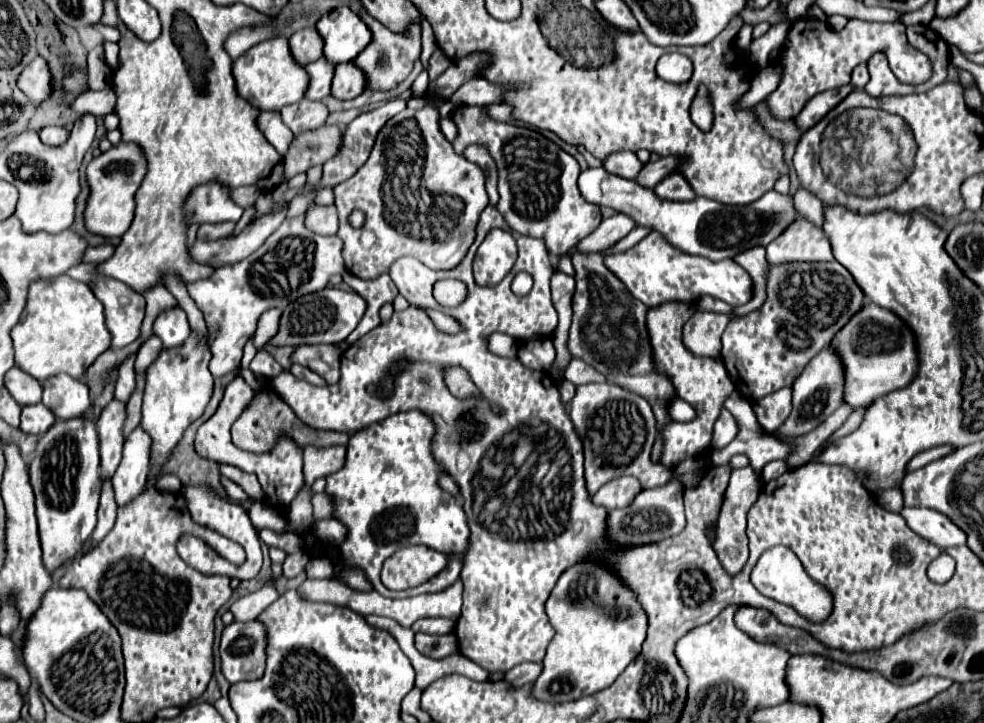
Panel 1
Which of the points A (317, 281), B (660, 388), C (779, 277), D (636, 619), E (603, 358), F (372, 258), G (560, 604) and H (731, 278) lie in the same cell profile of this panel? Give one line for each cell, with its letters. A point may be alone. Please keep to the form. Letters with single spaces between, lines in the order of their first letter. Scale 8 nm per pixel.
A
B E
C
D G
F
H

